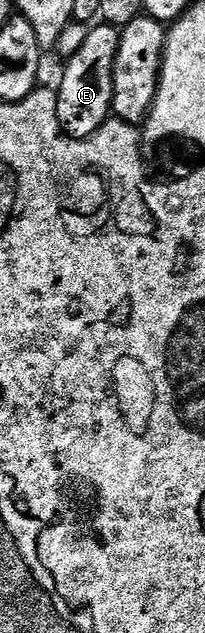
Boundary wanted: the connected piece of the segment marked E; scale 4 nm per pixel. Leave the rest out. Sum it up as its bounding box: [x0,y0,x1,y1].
[56,25,121,138]

